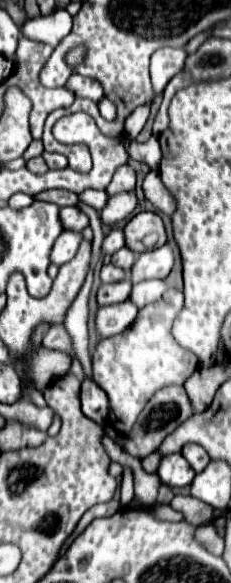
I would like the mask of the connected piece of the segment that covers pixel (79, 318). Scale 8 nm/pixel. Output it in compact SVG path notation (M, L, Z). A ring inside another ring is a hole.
M93 261L81 291L79 291L77 299L73 301L73 305L69 307L67 317L63 321L63 325L67 327L67 331L73 339L73 347L75 347L75 353L77 353L77 357L85 369L85 375L89 373L87 377L91 377L92 370L91 355L87 351L87 313L89 313L88 301L94 280L95 265L96 262Z

